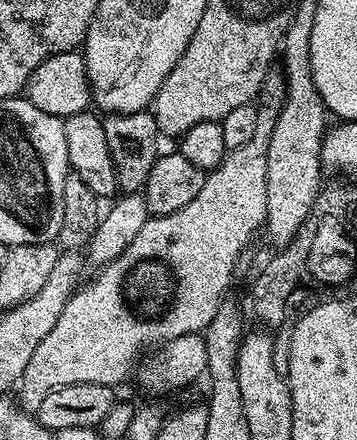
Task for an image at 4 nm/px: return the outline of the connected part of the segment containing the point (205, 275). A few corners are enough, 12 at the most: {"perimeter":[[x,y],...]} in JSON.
{"perimeter":[[284,75],[183,210],[74,291],[16,399],[204,333],[267,218]]}

